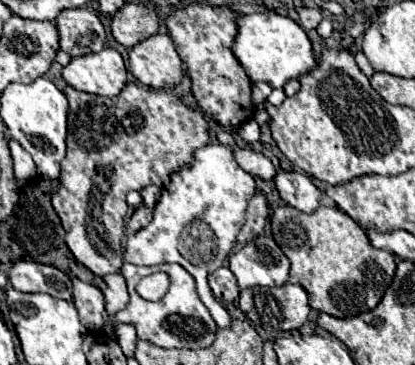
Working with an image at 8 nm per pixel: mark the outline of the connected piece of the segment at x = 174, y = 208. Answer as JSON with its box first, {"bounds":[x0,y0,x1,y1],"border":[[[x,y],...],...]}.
{"bounds":[124,143,254,327],"border":[[[216,143],[196,149],[192,165],[178,169],[178,173],[172,173],[170,181],[162,187],[160,199],[154,207],[154,219],[128,237],[124,259],[134,265],[182,265],[196,279],[198,295],[210,309],[210,315],[214,317],[218,327],[230,325],[232,319],[228,311],[214,299],[206,277],[210,271],[222,267],[226,257],[230,255],[236,243],[236,235],[244,225],[246,205],[254,191],[254,179],[238,167],[228,145]]]}

